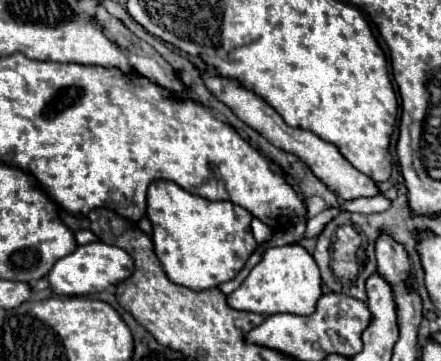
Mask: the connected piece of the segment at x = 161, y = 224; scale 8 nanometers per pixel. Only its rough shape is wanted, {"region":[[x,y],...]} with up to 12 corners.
{"region":[[169,180],[147,192],[169,280],[209,290],[257,248],[251,214]]}

